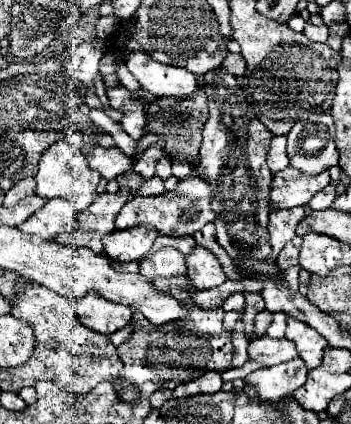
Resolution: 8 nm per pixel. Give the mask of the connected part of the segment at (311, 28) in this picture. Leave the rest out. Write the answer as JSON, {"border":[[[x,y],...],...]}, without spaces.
{"border":[[[307,23],[303,33],[305,33],[305,35],[307,35],[311,41],[319,41],[319,43],[327,43],[327,37],[329,37],[329,33],[327,33],[327,27],[325,27],[325,25],[315,27],[315,25]]]}

